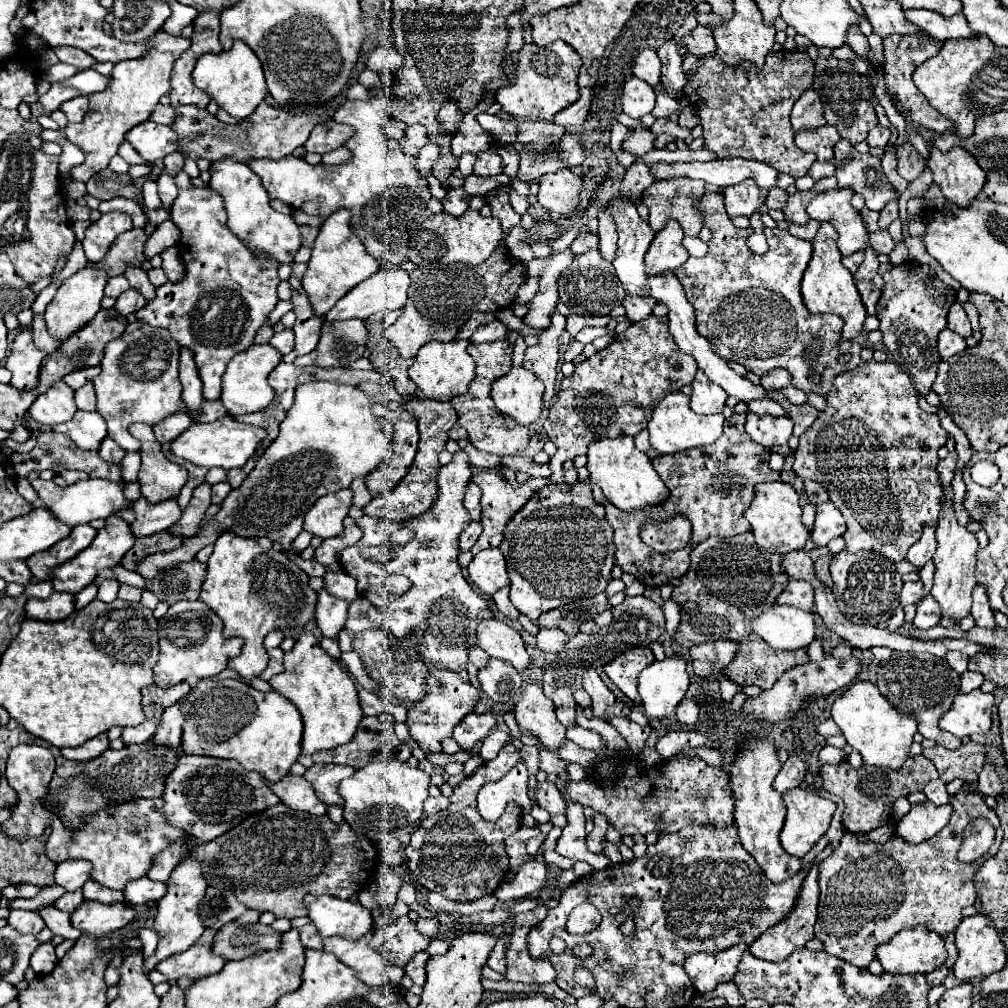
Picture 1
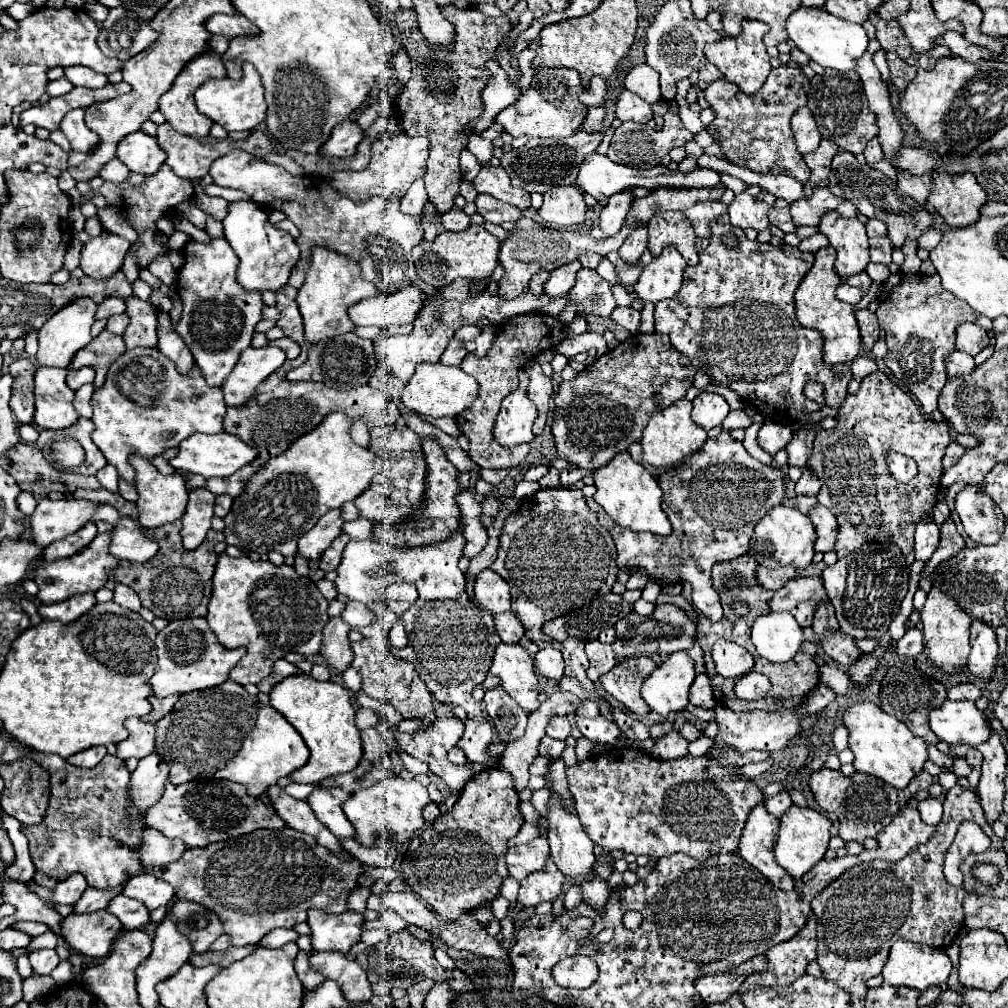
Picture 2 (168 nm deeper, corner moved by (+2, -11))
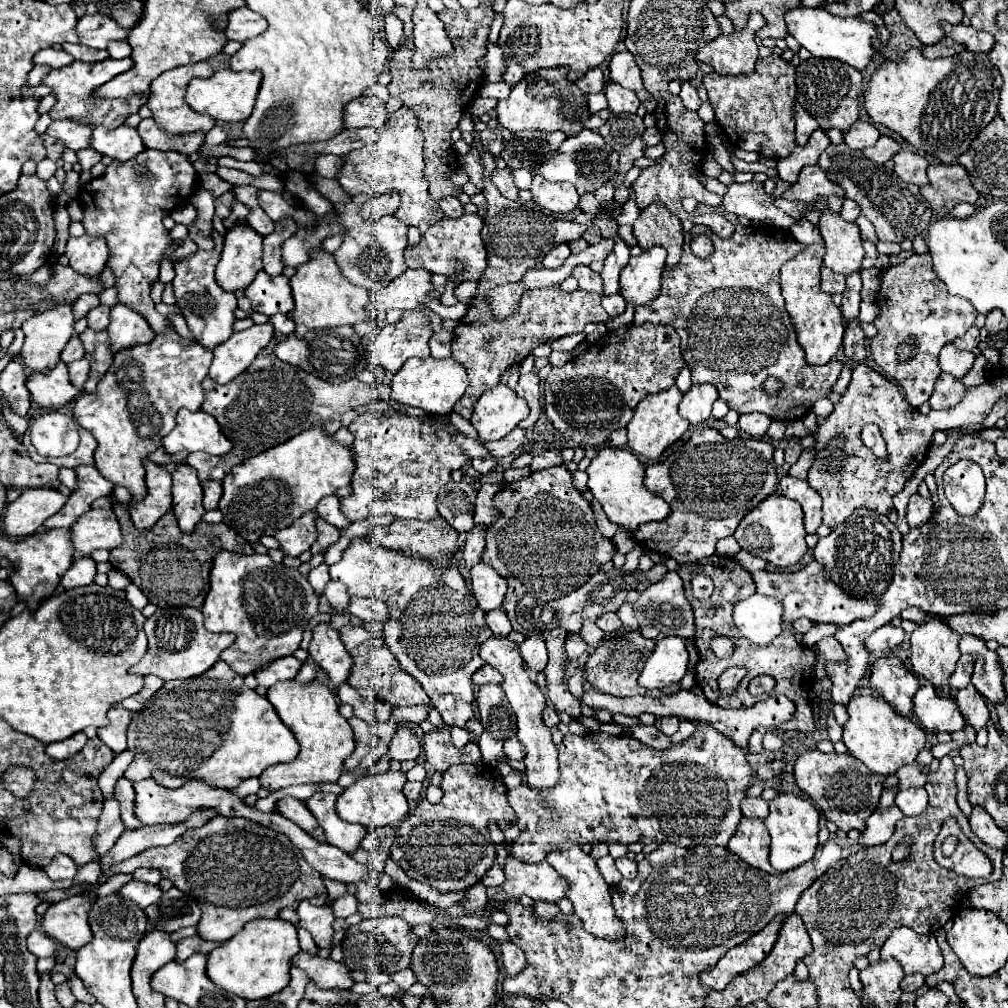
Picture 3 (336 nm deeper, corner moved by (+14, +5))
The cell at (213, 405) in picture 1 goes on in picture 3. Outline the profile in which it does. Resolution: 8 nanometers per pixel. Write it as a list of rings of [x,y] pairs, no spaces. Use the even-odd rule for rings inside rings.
[[[172,330],[170,334],[154,336],[150,344],[116,352],[96,392],[78,396],[74,402],[74,416],[78,424],[96,438],[98,448],[94,460],[110,482],[126,486],[136,498],[146,494],[142,460],[154,452],[162,438],[174,428],[174,416],[180,408],[192,412],[200,410],[204,400],[202,380],[208,376],[210,362],[210,350]]]

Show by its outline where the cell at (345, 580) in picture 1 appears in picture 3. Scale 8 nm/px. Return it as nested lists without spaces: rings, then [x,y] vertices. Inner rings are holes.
[[[350,598],[346,612],[364,622],[384,622],[388,618],[386,604],[376,598]]]

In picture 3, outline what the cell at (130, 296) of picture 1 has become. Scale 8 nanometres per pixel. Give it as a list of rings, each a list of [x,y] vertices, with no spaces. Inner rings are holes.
[[[100,304],[98,308],[92,308],[86,318],[88,318],[88,326],[90,326],[90,328],[94,328],[94,330],[104,330],[104,328],[108,326],[108,322],[110,322],[110,306]]]

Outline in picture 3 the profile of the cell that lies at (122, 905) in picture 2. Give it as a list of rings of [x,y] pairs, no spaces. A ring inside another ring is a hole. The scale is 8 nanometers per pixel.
[[[130,880],[128,884],[124,884],[120,890],[118,890],[120,896],[132,900],[134,904],[138,904],[142,910],[150,904],[154,904],[162,892],[158,886],[152,886],[152,884],[144,884],[144,882],[138,882],[138,880]]]

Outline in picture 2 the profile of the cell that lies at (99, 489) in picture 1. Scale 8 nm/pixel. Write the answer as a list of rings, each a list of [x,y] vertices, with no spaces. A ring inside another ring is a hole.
[[[42,498],[30,516],[32,542],[46,548],[52,542],[74,534],[82,524],[92,520],[96,504],[90,500],[50,500]]]

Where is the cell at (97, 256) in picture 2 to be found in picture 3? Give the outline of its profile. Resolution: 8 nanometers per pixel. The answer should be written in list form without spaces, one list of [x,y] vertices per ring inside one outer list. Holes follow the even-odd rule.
[[[84,234],[80,238],[68,238],[66,256],[70,258],[70,266],[86,276],[98,276],[106,268],[108,248],[102,236]]]

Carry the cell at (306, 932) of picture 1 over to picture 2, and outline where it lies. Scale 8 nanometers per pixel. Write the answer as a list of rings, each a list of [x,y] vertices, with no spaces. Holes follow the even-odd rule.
[[[298,952],[298,956],[296,956],[296,972],[298,972],[298,980],[302,982],[306,992],[312,992],[314,988],[318,988],[324,982],[322,974],[318,974],[310,968],[308,954],[304,954],[304,952]]]

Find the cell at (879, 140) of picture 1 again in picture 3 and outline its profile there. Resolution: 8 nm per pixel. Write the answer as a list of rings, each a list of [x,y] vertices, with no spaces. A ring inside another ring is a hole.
[[[857,120],[850,130],[844,134],[844,142],[854,150],[863,150],[874,146],[878,142],[878,138],[880,138],[880,132],[876,130],[876,126],[869,122],[862,122],[862,120]]]

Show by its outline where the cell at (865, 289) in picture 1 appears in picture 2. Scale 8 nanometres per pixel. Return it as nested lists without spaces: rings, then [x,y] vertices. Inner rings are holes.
[[[858,310],[856,312],[856,320],[858,320],[858,328],[860,328],[860,336],[862,336],[862,344],[870,350],[874,346],[874,342],[878,340],[878,320],[876,314],[872,314],[870,310]]]

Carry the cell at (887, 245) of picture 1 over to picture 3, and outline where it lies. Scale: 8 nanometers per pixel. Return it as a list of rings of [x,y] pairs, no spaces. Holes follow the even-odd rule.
[[[860,216],[858,220],[856,220],[856,224],[858,224],[858,228],[860,228],[860,232],[862,232],[862,240],[870,240],[870,242],[878,242],[878,236],[876,236],[876,232],[874,232],[874,226],[872,226],[872,222],[866,218],[866,216]]]

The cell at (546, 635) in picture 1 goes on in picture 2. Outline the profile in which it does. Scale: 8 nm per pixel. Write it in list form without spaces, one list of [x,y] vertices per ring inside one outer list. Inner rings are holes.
[[[544,648],[534,656],[534,666],[538,674],[548,680],[560,680],[564,676],[564,660],[562,652],[556,648]]]

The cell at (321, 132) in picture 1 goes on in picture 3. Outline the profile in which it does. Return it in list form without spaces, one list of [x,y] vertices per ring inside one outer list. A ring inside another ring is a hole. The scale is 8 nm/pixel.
[[[362,94],[344,108],[344,130],[362,126],[382,126],[386,122],[386,104],[378,98]]]

